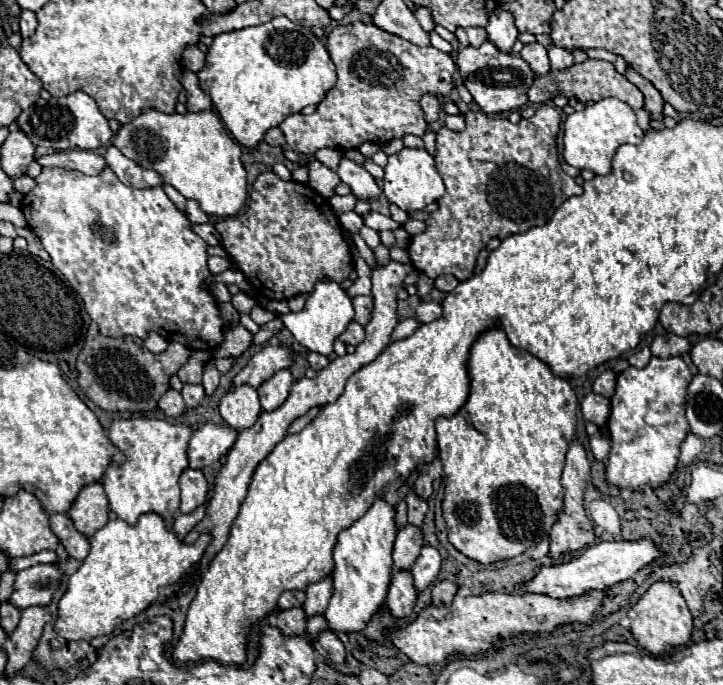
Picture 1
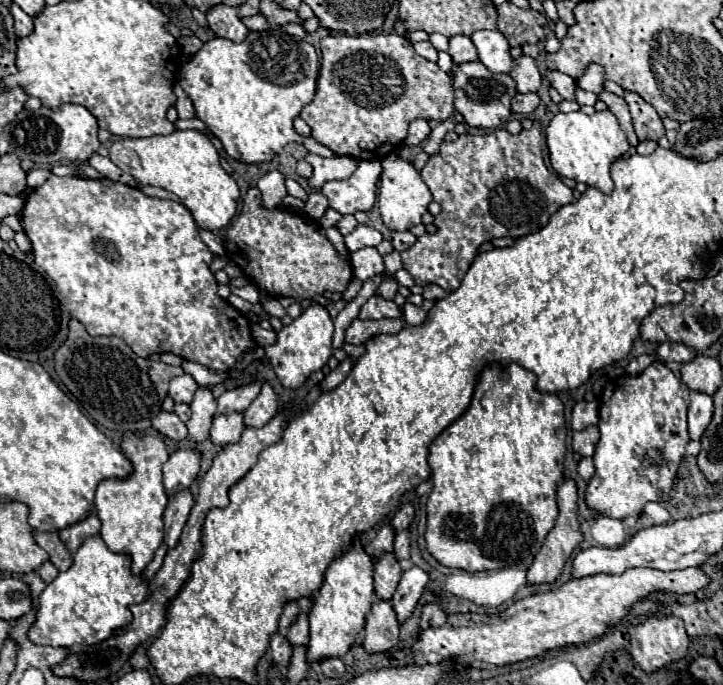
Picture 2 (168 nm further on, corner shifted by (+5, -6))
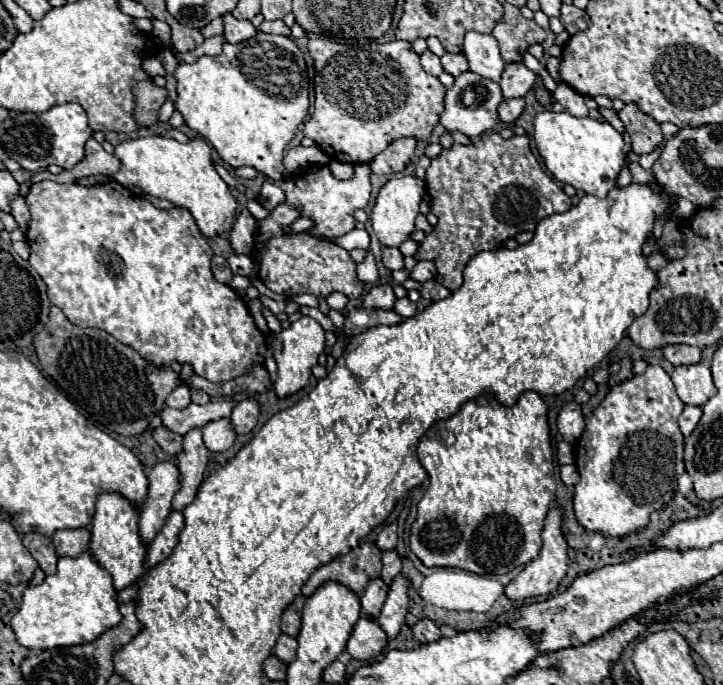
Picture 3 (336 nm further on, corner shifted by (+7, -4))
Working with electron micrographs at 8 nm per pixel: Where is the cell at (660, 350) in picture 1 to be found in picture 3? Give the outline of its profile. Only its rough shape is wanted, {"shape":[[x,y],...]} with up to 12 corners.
{"shape":[[667,345],[663,355],[673,365],[701,361],[701,349]]}

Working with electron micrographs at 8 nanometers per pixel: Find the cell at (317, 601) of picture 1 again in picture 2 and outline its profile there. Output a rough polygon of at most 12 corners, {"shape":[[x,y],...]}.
{"shape":[[301,613],[289,627],[291,645],[307,645],[309,615]]}

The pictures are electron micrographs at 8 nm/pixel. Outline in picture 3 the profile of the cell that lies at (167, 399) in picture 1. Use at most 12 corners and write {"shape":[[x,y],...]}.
{"shape":[[157,427],[153,439],[165,453],[177,455],[183,437]]}

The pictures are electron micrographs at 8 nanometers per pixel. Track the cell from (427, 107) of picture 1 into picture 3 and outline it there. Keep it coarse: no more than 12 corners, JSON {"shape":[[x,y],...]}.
{"shape":[[393,141],[369,163],[375,175],[401,173],[417,141]]}

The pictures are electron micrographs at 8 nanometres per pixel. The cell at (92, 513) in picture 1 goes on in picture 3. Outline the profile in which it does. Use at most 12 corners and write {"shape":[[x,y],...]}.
{"shape":[[63,529],[51,539],[57,557],[89,549],[89,529]]}

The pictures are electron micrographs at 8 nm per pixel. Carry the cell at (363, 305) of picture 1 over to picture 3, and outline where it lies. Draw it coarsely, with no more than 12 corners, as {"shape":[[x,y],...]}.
{"shape":[[375,285],[363,297],[363,307],[393,309],[391,285]]}

